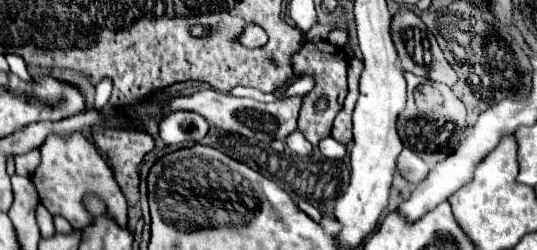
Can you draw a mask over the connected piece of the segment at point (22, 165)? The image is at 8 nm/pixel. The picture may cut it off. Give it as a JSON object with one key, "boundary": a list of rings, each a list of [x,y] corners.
{"boundary":[[[40,147],[32,149],[26,155],[18,155],[16,157],[16,173],[24,175],[24,177],[32,177],[32,173],[38,167],[38,163],[40,163]]]}

